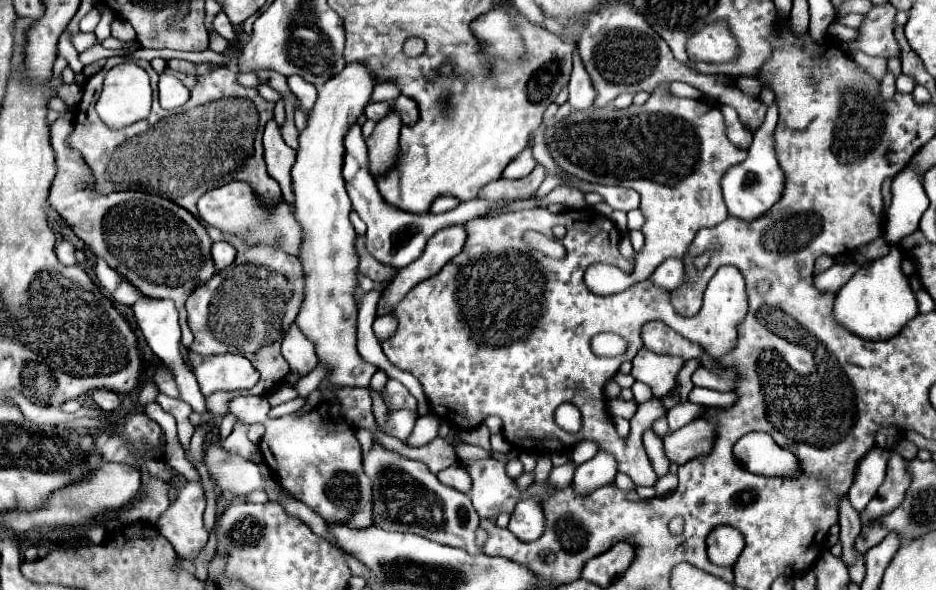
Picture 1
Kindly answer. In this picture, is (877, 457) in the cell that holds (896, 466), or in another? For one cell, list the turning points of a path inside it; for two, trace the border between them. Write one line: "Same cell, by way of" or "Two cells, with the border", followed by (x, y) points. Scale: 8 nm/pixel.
Two cells, with the border (861, 513), (874, 500), (879, 487), (885, 480), (887, 461), (891, 451)

